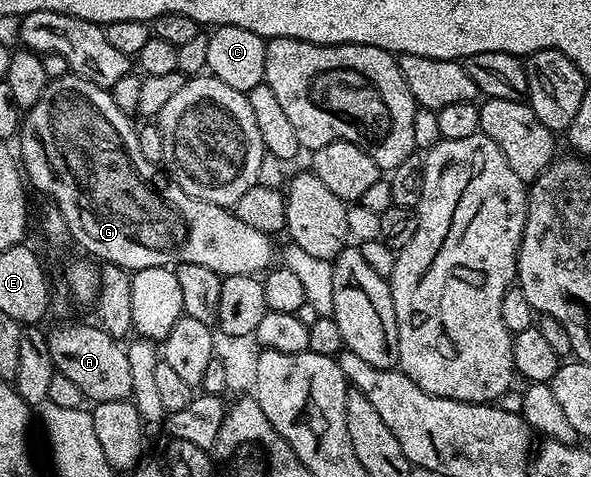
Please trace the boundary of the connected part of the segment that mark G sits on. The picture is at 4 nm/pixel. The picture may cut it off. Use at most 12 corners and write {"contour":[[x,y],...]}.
{"contour":[[48,79],[30,187],[129,272],[262,273],[268,233],[141,154],[108,89]]}

